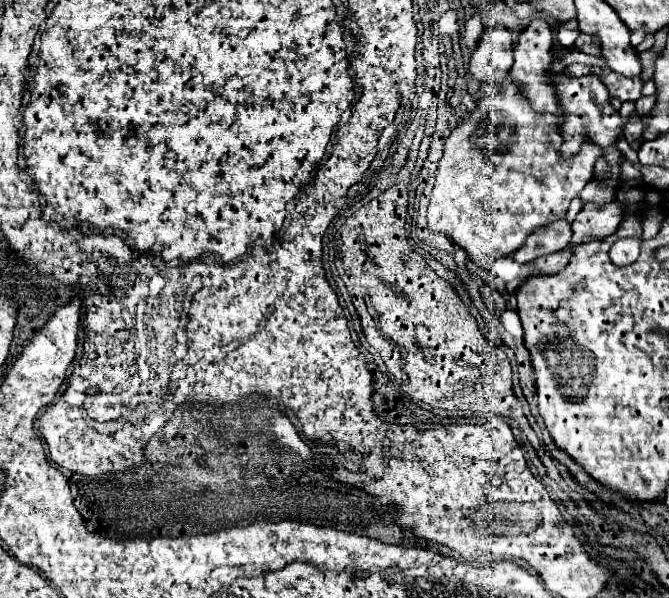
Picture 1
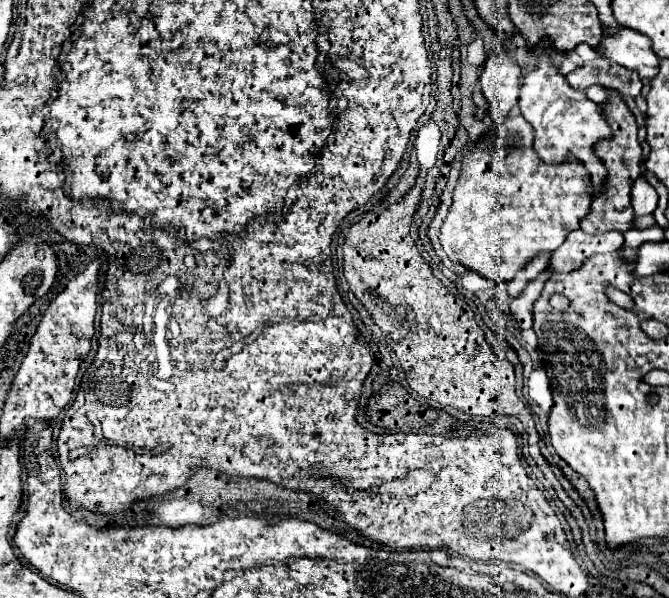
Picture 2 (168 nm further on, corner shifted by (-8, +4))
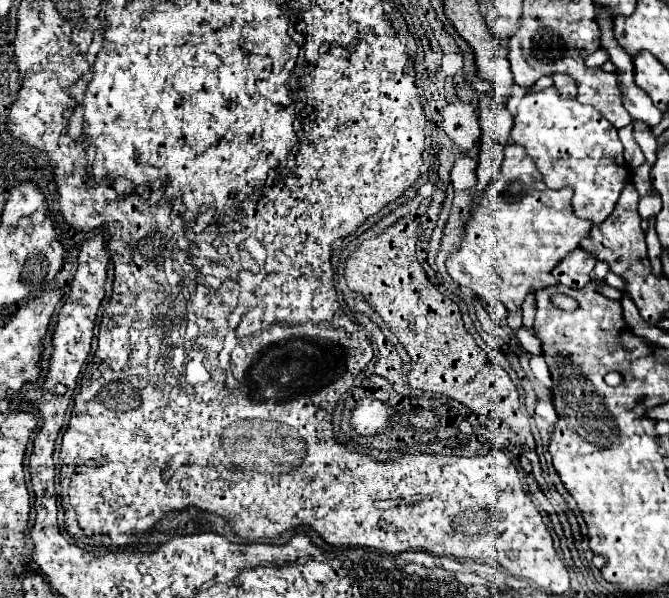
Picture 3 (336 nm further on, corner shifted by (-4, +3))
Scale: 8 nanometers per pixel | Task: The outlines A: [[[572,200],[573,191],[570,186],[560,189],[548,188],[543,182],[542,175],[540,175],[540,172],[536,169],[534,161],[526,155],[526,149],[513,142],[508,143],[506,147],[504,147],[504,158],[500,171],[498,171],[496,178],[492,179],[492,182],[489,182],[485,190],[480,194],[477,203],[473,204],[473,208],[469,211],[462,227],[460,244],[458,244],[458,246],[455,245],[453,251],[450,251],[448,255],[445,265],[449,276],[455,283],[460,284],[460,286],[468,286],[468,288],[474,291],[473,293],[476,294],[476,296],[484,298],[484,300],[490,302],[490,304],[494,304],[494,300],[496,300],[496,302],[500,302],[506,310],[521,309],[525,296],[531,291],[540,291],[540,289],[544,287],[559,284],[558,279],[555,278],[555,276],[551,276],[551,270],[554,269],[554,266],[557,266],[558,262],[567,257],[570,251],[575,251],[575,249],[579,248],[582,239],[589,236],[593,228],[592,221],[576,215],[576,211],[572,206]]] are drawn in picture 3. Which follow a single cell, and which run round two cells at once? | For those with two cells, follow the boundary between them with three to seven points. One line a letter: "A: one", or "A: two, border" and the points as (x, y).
A: one

